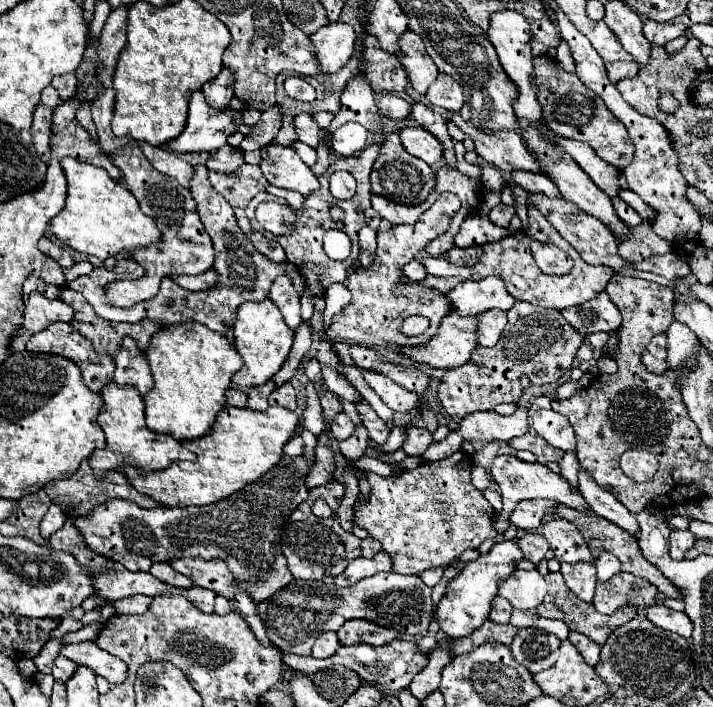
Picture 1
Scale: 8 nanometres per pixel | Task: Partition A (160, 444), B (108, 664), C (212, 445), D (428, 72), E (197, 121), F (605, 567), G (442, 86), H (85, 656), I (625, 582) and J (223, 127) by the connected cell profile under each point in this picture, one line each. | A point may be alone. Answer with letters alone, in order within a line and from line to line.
A
B H
C
D
E J
F
G
I

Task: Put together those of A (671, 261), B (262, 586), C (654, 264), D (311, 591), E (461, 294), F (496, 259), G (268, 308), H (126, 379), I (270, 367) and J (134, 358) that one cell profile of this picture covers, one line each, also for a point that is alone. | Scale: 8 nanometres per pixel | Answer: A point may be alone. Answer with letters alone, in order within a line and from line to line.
A C
B
D
E
F
G I
H J

